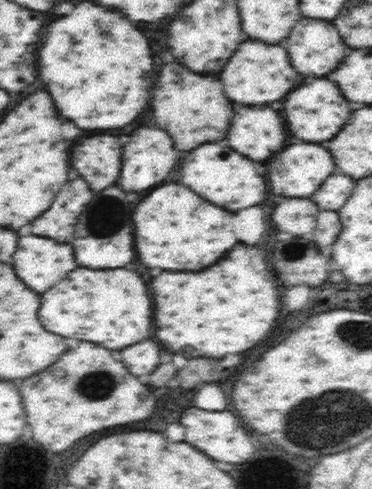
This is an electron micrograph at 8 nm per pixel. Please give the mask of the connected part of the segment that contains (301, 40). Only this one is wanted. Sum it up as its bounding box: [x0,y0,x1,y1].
[281,17,349,76]

